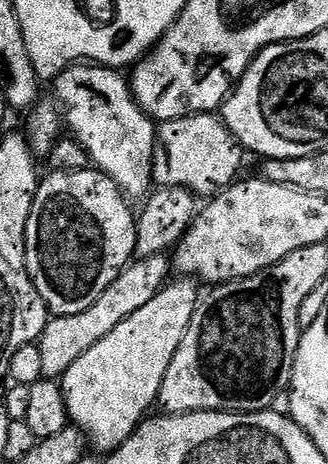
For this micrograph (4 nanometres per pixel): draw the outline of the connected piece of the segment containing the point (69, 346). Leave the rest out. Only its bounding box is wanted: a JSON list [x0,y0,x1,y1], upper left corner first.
[38,254,170,380]

